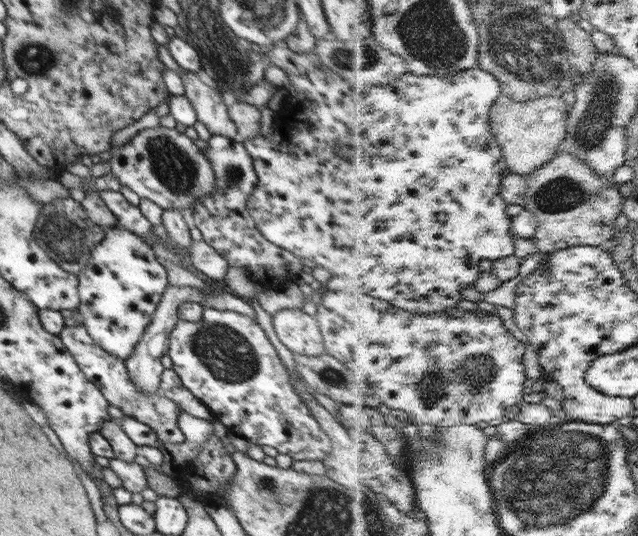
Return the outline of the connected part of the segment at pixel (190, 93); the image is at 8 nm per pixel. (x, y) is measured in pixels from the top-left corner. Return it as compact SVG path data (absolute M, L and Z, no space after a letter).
M185 70L180 75L185 87L184 96L193 106L197 121L206 127L211 136L238 139L236 125L229 117L222 93L201 82L195 72Z

